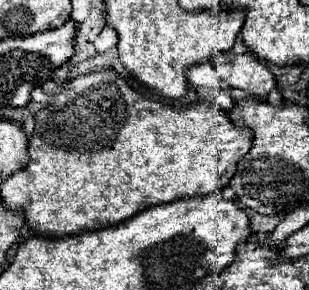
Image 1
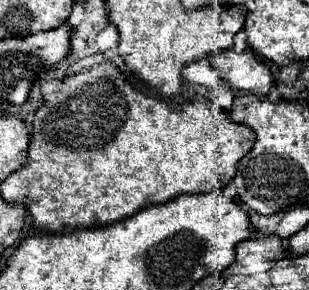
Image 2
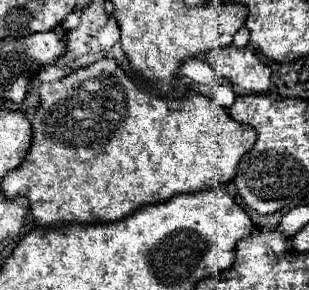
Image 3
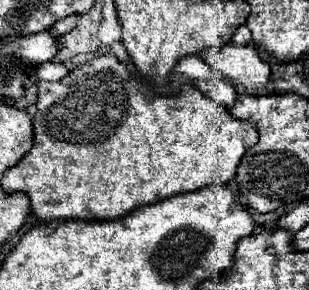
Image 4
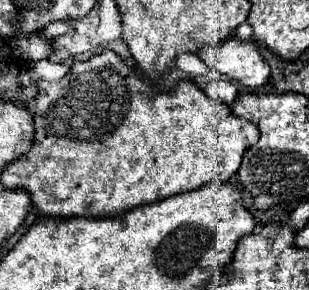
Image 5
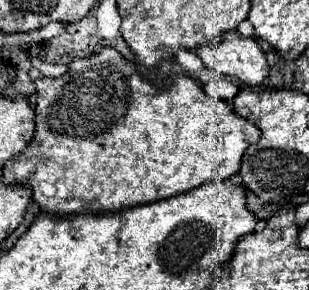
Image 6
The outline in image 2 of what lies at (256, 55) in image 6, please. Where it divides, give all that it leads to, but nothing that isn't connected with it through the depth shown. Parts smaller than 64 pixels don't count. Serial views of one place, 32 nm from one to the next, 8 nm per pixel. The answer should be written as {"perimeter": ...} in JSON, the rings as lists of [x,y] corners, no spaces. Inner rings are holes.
{"perimeter":[[[232,48],[214,52],[214,56],[210,56],[210,62],[220,78],[226,80],[234,90],[266,96],[274,86],[272,72],[264,62],[258,60],[258,56],[254,56],[252,50],[246,50],[242,54],[236,54]]]}

